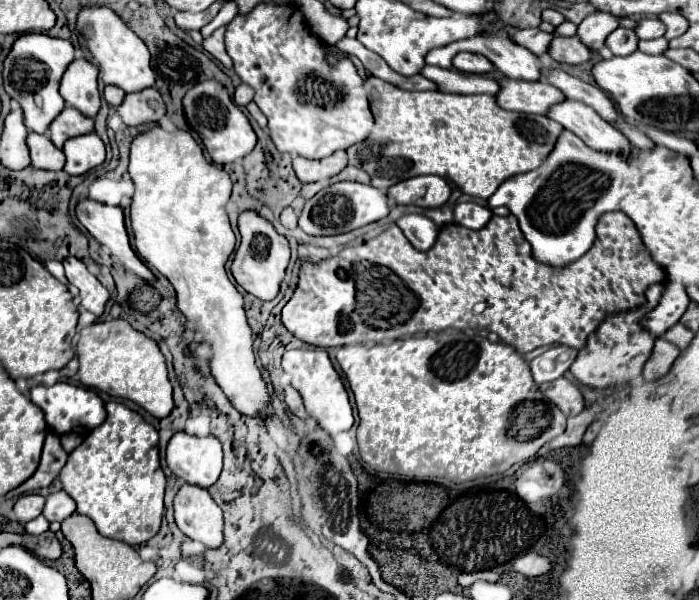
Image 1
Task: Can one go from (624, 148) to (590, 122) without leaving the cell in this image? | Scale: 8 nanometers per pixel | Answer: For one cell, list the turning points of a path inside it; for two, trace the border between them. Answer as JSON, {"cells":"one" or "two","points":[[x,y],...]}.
{"cells":"one","points":[[606,138]]}

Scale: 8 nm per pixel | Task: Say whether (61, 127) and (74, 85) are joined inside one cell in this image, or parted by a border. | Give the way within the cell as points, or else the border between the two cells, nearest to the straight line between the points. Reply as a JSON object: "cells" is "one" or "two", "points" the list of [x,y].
{"cells":"two","points":[[65,105],[70,105],[72,106],[72,108],[76,108],[76,110],[79,110],[84,116],[94,119]]}

